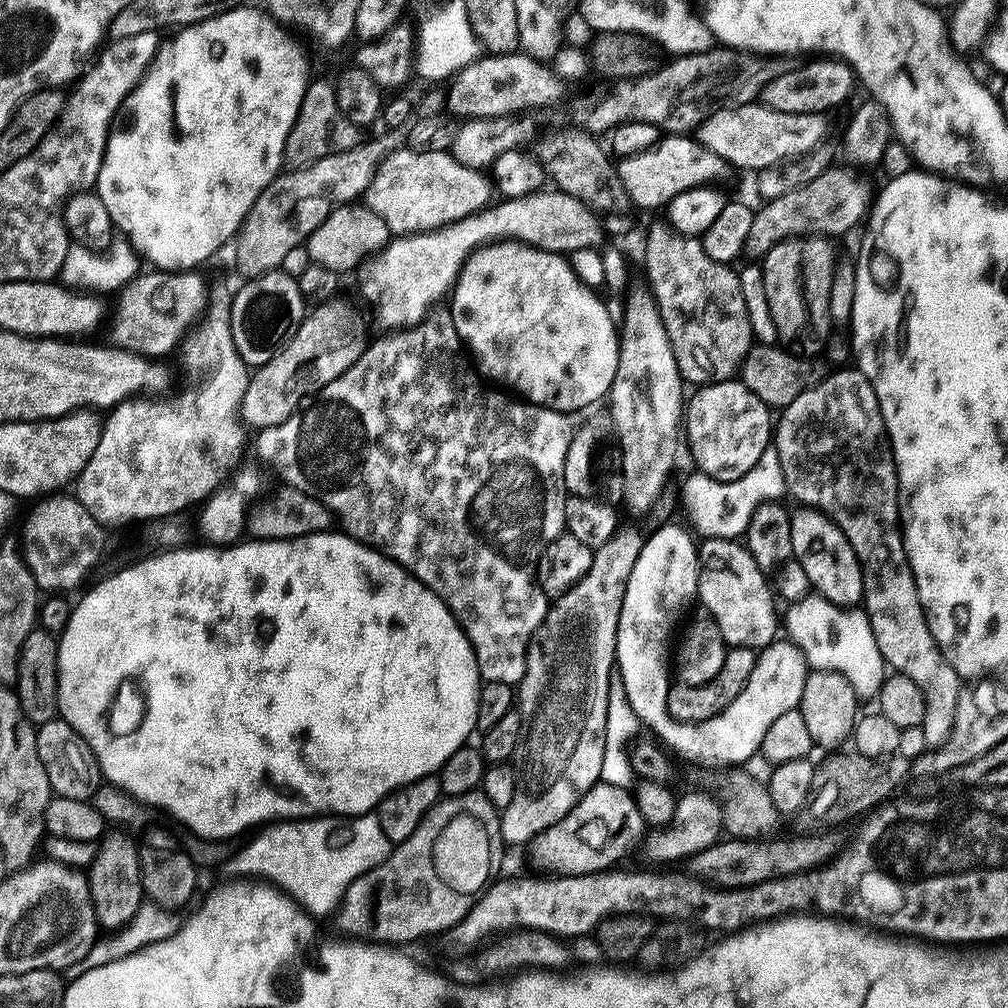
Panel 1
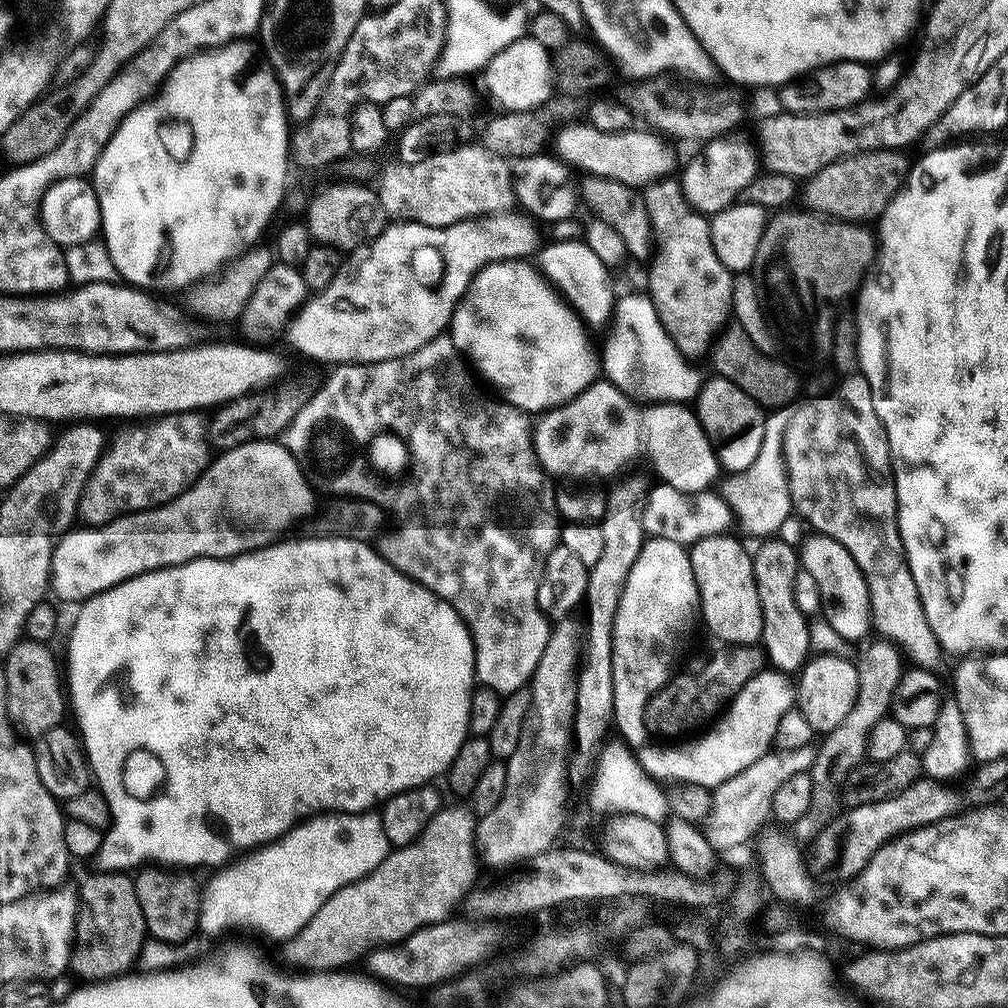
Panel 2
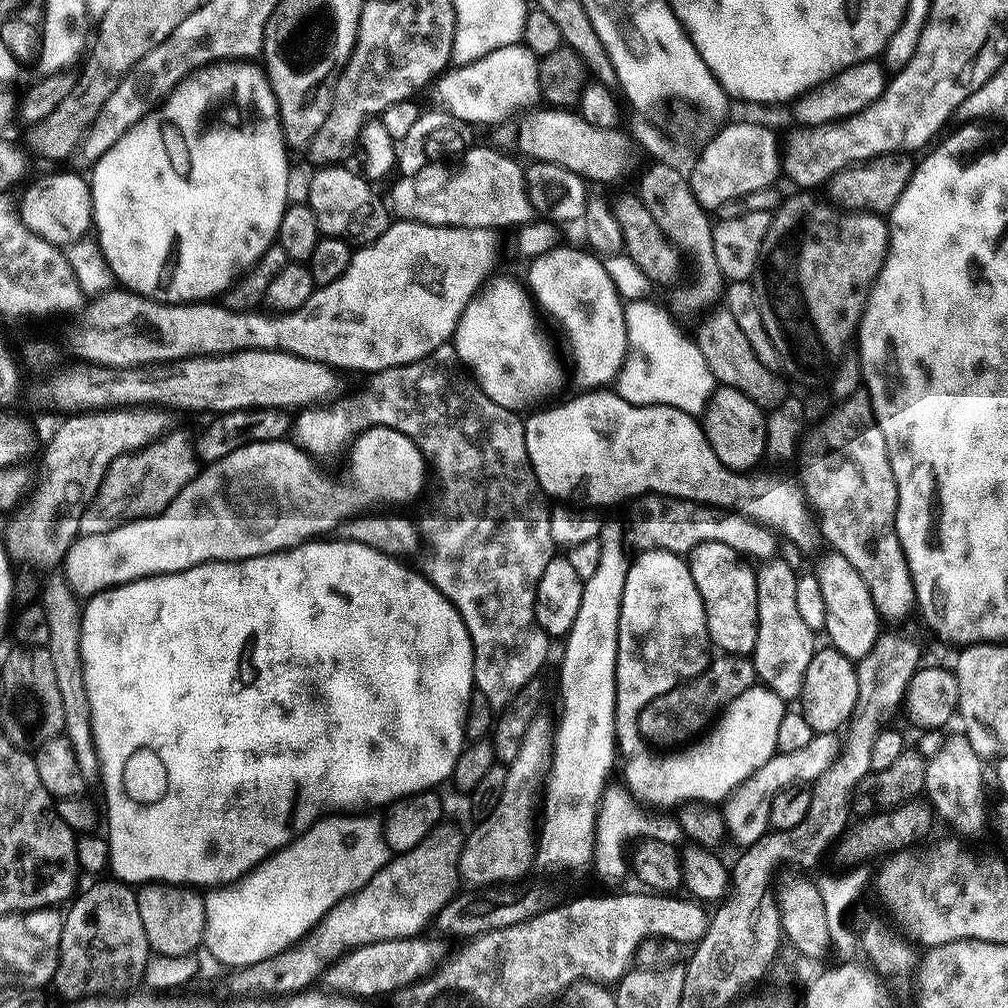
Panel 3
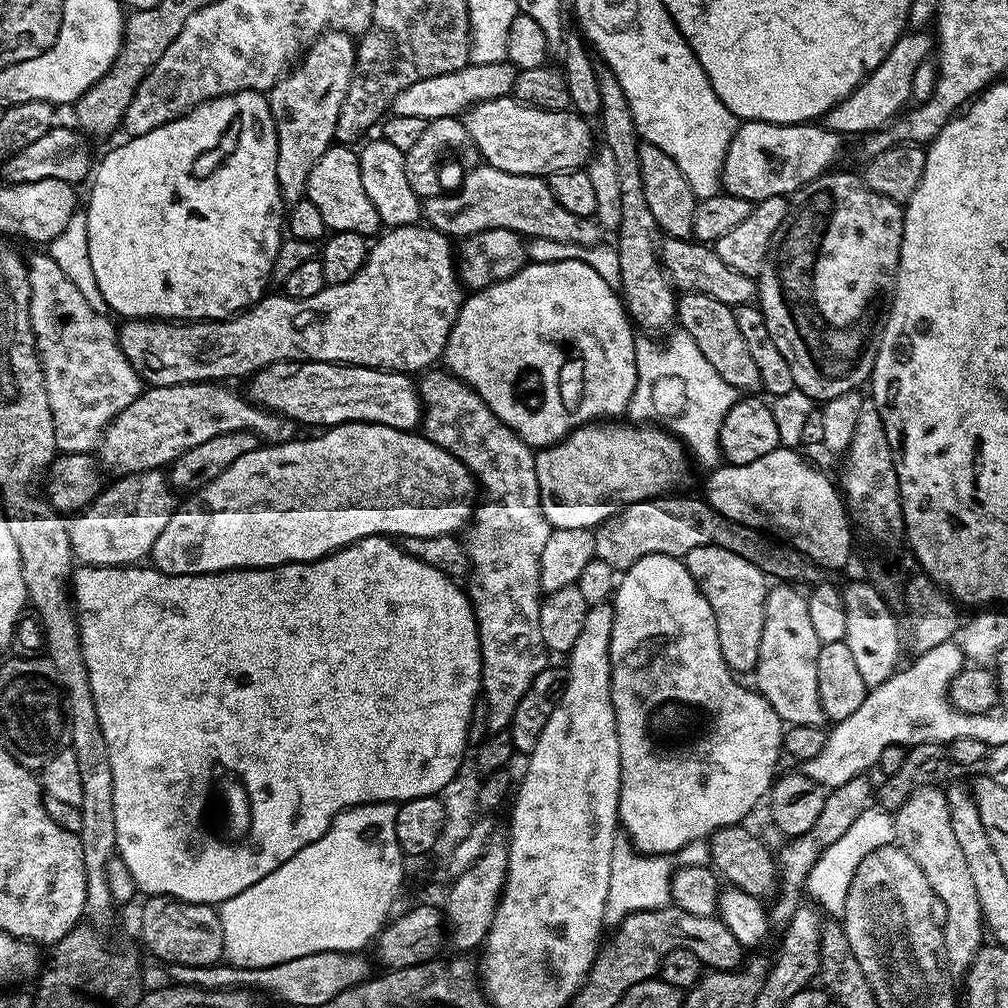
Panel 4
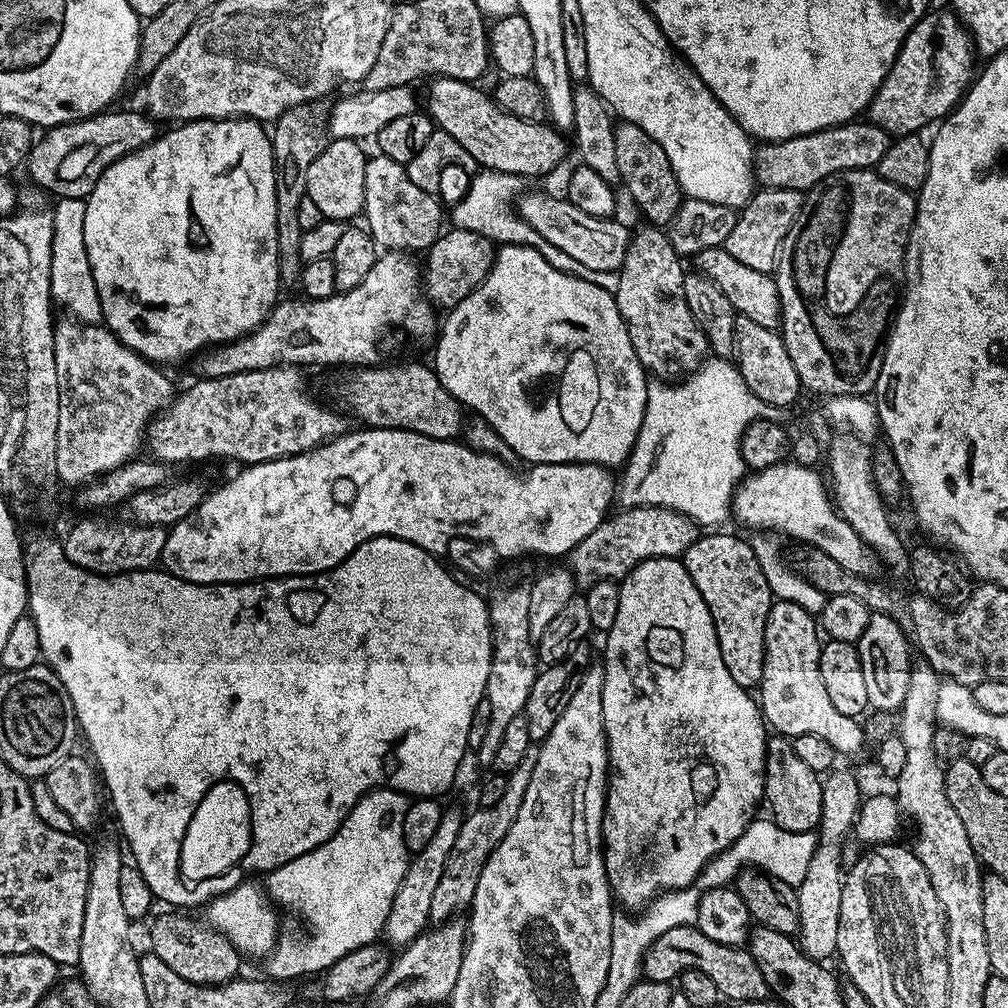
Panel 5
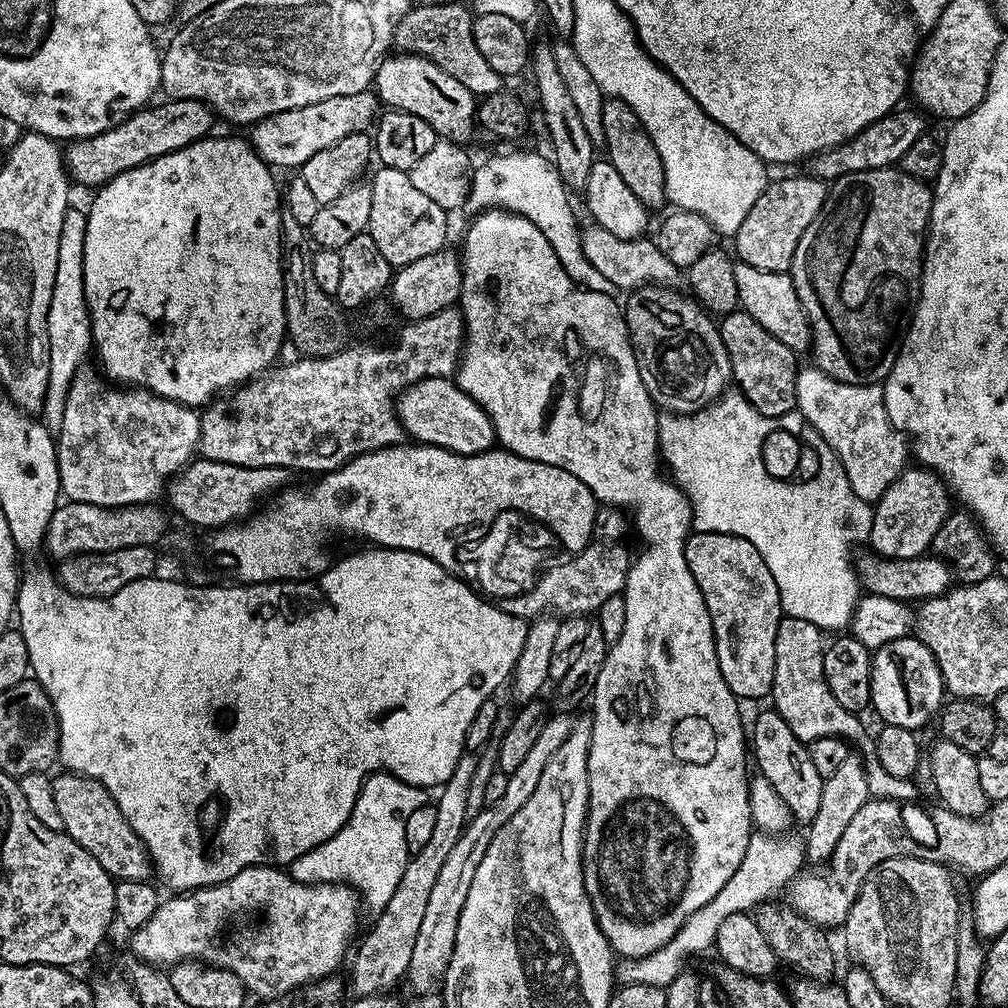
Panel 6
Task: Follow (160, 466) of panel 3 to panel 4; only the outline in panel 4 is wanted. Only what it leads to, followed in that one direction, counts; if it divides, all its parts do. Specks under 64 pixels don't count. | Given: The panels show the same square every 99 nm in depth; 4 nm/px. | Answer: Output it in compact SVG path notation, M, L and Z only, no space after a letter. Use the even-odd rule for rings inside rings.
M150 468L145 472L130 472L127 476L122 476L111 481L113 484L103 489L100 495L96 497L95 500L92 501L91 504L88 505L87 508L84 509L83 512L73 515L71 517L70 523L68 525L68 533L70 534L70 546L72 547L73 557L81 565L84 566L136 566L141 563L140 560L149 555L152 551L152 543L156 541L158 538L158 534L162 534L162 530L166 530L166 526L170 522L170 518L172 517L172 513L176 511L178 507L178 500L175 500L172 495L174 495L174 489L171 484L168 483L168 477L165 475L161 469L158 468Z

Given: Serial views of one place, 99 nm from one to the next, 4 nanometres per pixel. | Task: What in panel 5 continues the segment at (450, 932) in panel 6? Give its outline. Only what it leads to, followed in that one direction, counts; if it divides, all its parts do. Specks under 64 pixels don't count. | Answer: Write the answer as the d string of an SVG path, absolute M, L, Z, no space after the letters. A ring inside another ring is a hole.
M529 750L526 758L518 762L513 772L507 773L506 790L503 797L494 806L477 807L476 812L468 812L464 818L462 830L458 830L458 839L454 841L454 850L450 850L450 858L446 858L446 870L442 870L442 879L430 901L430 921L433 925L451 920L460 911L467 909L474 898L474 890L478 886L478 878L482 878L482 866L490 858L490 854L506 838L506 830L514 826L514 818L518 818L518 810L522 806L522 798L526 796L526 786L530 786L530 774L534 774L536 752Z

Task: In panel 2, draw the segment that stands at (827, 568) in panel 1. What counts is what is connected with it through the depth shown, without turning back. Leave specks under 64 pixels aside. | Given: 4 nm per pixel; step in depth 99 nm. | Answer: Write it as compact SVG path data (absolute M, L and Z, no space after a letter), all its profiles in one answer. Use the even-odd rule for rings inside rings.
M811 535L805 538L804 545L799 545L798 555L803 571L810 573L818 586L823 619L846 642L860 640L870 632L872 615L868 587L862 578L862 570L858 570L858 562L850 558L850 550L846 550L842 542L834 542L834 538L829 536Z

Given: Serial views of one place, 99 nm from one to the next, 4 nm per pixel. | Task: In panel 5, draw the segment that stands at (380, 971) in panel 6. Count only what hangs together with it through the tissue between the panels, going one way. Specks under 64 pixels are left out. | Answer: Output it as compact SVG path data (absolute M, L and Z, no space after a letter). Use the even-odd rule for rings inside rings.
M445 807L442 822L438 822L438 831L434 833L434 838L430 838L430 843L422 846L422 850L409 859L402 886L398 886L398 894L394 894L394 906L390 906L390 914L384 923L382 936L389 945L407 946L429 927L430 901L438 887L438 881L442 879L442 870L446 870L446 858L450 858L450 850L454 850L454 841L458 839L458 830L462 830L464 818L463 811Z

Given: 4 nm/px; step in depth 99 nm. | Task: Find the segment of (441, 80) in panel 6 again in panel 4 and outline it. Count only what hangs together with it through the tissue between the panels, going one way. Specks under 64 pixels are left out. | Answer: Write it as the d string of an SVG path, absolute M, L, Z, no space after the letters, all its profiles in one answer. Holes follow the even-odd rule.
M507 95L473 104L462 119L473 149L480 151L479 159L510 174L547 178L558 170L584 168L594 153L593 125L591 128L585 117L572 110L547 112L545 108L532 108Z

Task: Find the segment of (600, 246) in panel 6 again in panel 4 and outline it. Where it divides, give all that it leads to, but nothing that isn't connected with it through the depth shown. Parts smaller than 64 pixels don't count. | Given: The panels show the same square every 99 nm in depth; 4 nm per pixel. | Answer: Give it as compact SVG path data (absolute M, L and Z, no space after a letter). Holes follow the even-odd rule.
M486 163L479 167L465 174L460 189L453 196L441 194L423 201L423 219L436 231L449 238L463 238L478 231L504 227L519 232L524 238L552 239L556 243L585 246L599 245L605 239L606 232L595 218L570 214L570 210L554 198L545 177L510 174Z

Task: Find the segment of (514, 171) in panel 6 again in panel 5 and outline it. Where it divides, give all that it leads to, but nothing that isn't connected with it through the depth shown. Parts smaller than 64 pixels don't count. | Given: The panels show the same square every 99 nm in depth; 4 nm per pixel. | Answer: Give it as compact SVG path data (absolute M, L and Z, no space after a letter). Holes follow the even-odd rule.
M481 169L477 171L475 176L469 179L468 184L470 186L466 194L452 212L452 221L450 222L453 227L478 232L492 240L493 243L502 246L506 244L529 245L531 248L538 249L542 256L560 272L570 272L572 275L581 276L586 280L594 282L596 285L601 285L612 295L616 294L618 290L618 274L616 272L594 272L586 267L582 267L576 258L572 258L570 254L565 254L556 246L552 246L550 242L546 242L513 209L510 211L508 202L512 201L513 203L523 189L522 184L524 182L521 177L508 175L500 171Z

